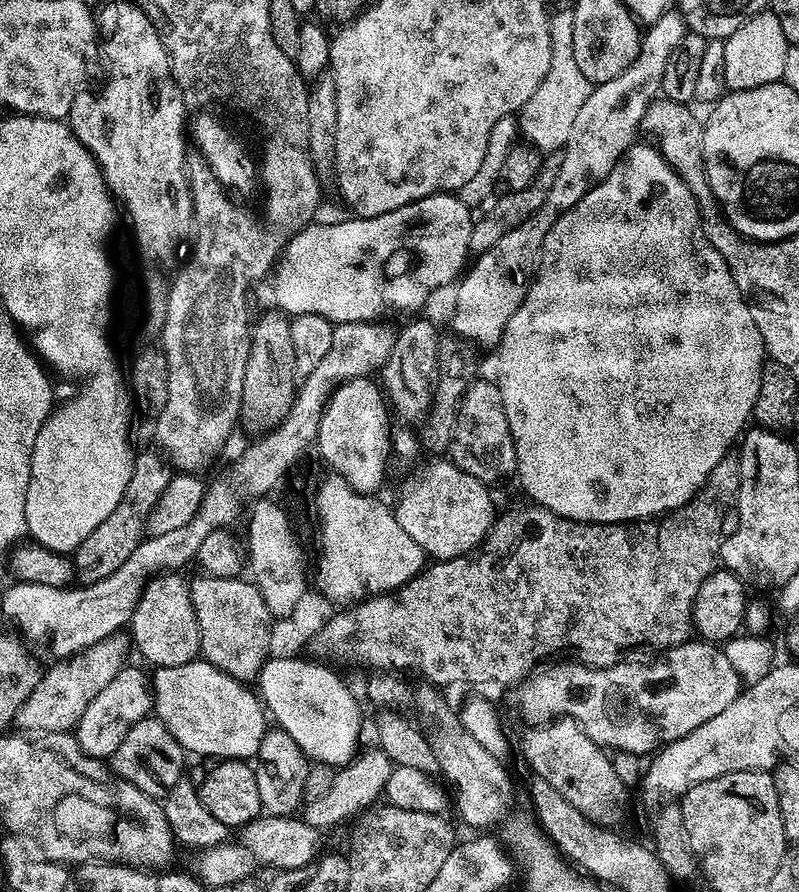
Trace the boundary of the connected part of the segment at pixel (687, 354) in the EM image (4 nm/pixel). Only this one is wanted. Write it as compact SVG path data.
M643 142L633 144L621 156L620 161L585 194L582 202L578 202L578 206L574 206L566 214L562 214L558 218L558 222L554 222L554 226L550 226L550 234L546 234L544 250L540 254L532 283L528 285L528 293L525 294L518 310L514 310L510 322L506 322L502 338L494 349L494 355L496 355L494 383L500 392L501 410L506 416L506 422L512 435L512 446L516 451L515 475L520 475L520 484L524 487L525 494L532 499L529 501L533 505L550 510L567 520L576 520L580 524L631 524L638 520L651 520L657 516L663 516L666 512L673 512L675 508L681 508L683 504L688 502L697 489L704 484L710 470L718 464L723 456L729 455L731 448L728 447L732 443L732 447L737 443L738 437L745 431L746 425L753 419L754 402L758 398L758 386L762 382L762 370L766 363L762 334L758 334L758 326L754 326L754 314L750 314L750 306L738 290L738 286L734 282L734 274L730 274L730 266L726 266L722 254L718 254L718 250L714 250L714 246L706 238L700 221L700 207L694 194L688 189L684 179L668 164L659 148L651 143L648 144L643 144Z

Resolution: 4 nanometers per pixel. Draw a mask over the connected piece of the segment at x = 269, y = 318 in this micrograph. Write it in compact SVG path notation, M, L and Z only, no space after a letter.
M279 310L264 312L253 319L248 337L248 357L244 362L243 379L240 388L240 416L256 424L272 424L283 420L292 404L294 380L288 377L290 368L290 320Z

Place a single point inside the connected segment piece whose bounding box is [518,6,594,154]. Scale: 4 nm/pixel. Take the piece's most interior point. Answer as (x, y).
(546, 120)

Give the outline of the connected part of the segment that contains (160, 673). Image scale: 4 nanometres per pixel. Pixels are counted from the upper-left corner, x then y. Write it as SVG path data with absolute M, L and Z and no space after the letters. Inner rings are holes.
M203 658L169 668L157 667L153 672L150 695L155 719L164 723L185 753L241 762L255 757L266 732L266 712L245 681L234 679Z

